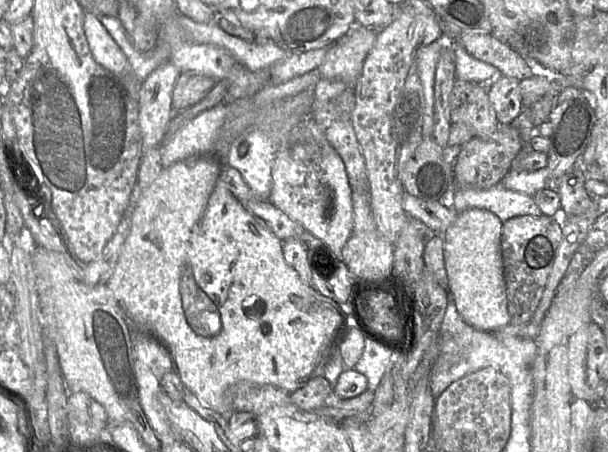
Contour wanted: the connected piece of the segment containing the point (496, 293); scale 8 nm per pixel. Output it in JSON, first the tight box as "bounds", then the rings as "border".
{"bounds":[442,208,510,332],"border":[[[472,208],[459,213],[454,223],[442,233],[449,292],[457,311],[468,325],[485,332],[500,330],[510,323],[501,251],[503,223],[496,214],[489,210]]]}

